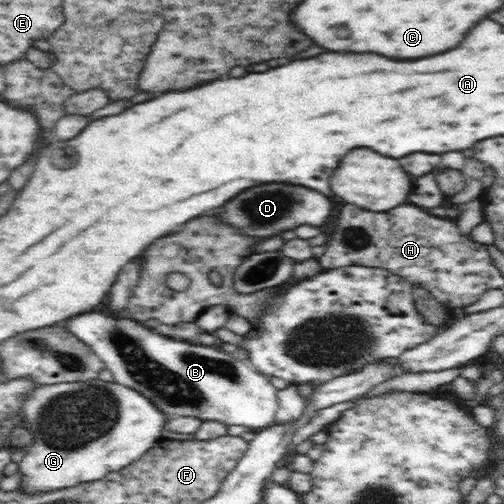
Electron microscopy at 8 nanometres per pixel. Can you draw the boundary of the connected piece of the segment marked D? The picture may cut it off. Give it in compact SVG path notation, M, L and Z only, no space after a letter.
M264 184L250 188L242 196L236 196L224 206L224 212L218 214L224 222L239 228L250 236L273 236L282 230L292 230L300 224L322 226L332 216L332 202L320 192L306 190L304 186L288 186L288 184Z

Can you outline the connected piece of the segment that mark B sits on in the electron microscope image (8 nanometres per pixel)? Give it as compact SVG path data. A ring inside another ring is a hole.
M86 312L65 322L68 330L90 347L122 386L149 398L164 414L204 421L239 424L249 430L264 429L275 422L278 389L248 359L234 360L227 352L194 346L156 334L134 320L118 320L100 312Z

